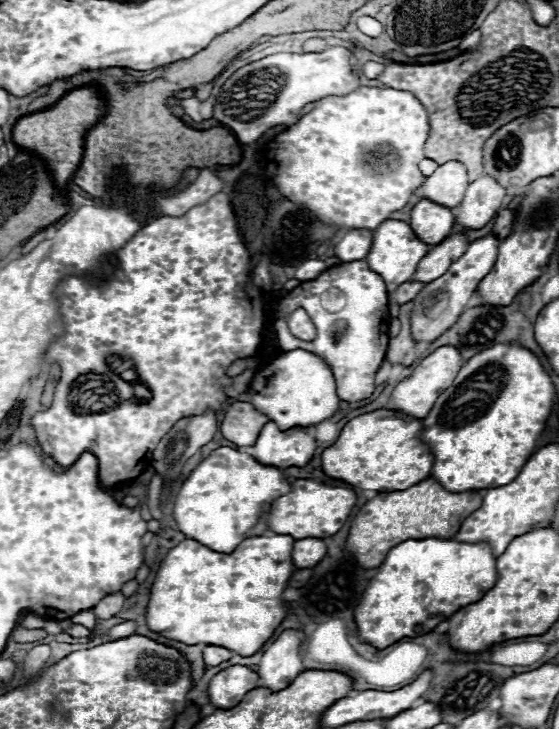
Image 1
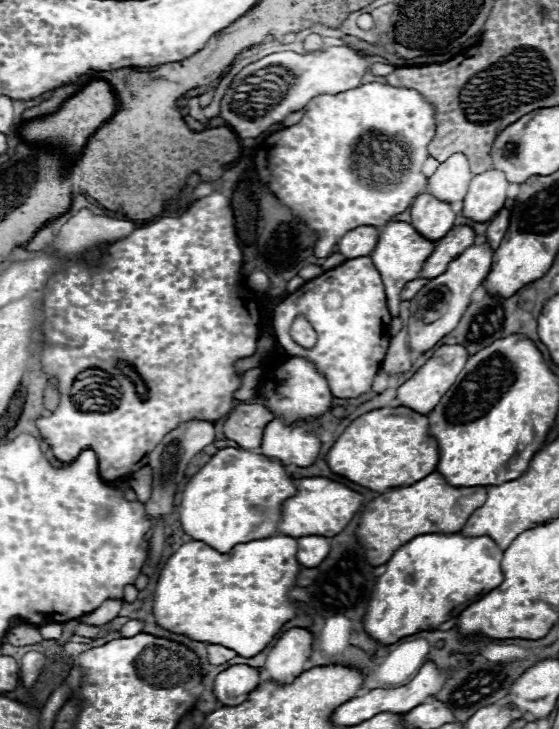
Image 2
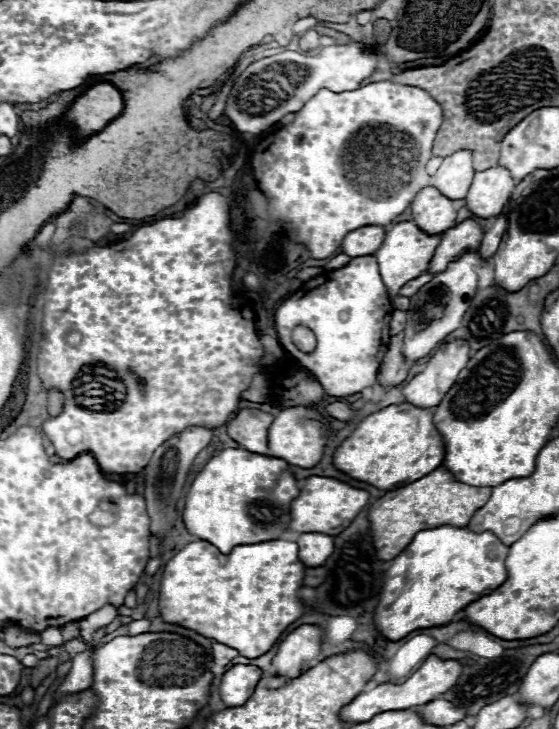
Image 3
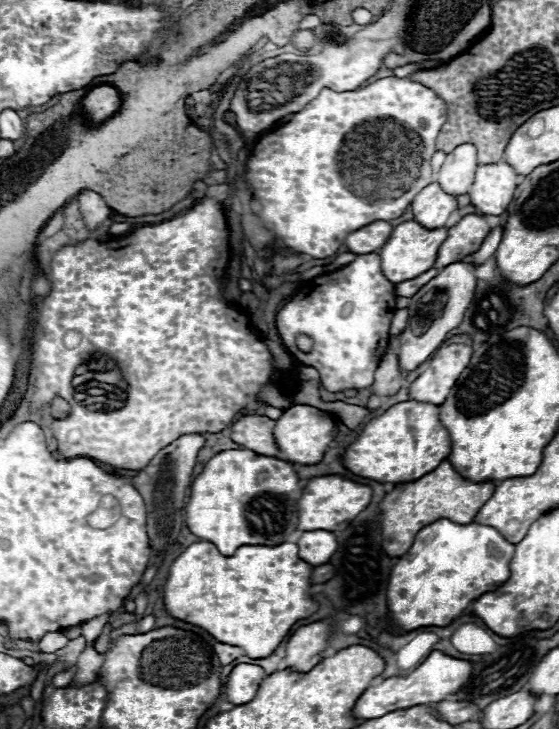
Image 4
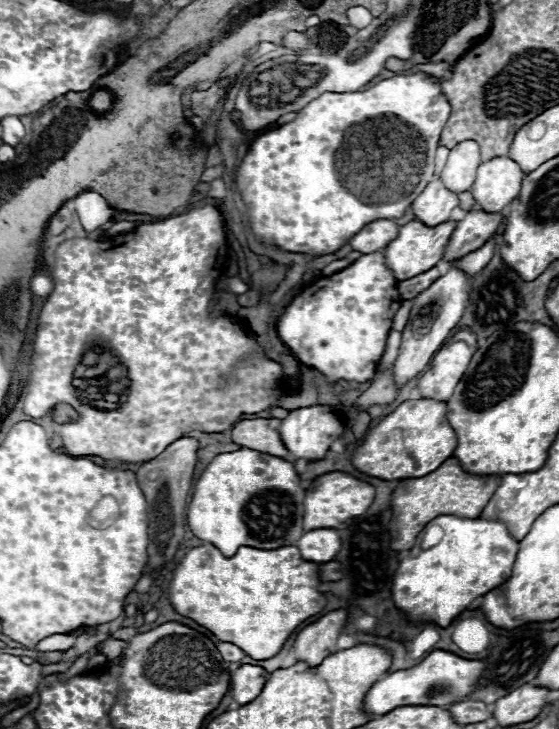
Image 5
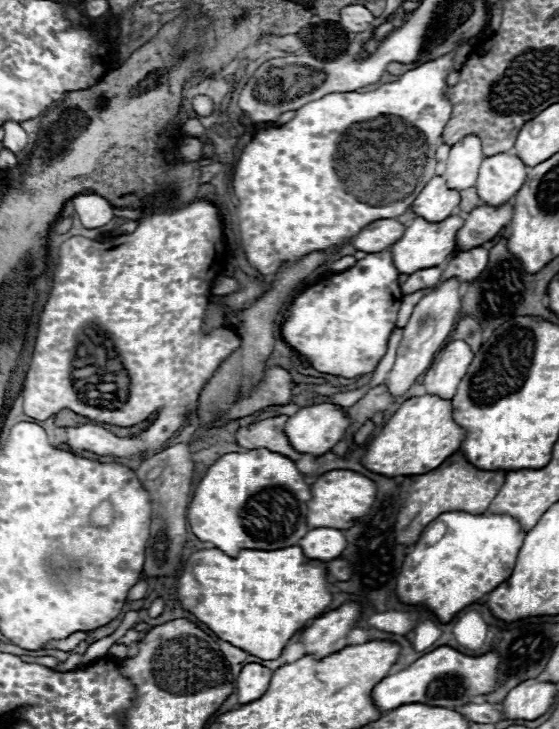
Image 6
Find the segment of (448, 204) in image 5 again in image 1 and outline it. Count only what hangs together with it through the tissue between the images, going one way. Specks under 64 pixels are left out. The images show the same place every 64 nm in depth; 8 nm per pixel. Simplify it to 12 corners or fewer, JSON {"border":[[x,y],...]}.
{"border":[[430,200],[412,208],[410,226],[436,246],[452,232],[454,214]]}

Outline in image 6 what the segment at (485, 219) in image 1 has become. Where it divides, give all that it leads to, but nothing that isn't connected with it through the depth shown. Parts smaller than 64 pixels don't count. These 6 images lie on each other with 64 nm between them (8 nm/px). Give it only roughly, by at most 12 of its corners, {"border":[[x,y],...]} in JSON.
{"border":[[512,152],[484,158],[474,186],[486,206],[522,188],[528,168]]}

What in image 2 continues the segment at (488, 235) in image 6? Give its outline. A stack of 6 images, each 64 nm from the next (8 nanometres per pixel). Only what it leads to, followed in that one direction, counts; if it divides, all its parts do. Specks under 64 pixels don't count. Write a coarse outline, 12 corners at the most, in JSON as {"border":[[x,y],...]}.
{"border":[[468,226],[450,230],[422,264],[420,278],[436,278],[476,242]]}

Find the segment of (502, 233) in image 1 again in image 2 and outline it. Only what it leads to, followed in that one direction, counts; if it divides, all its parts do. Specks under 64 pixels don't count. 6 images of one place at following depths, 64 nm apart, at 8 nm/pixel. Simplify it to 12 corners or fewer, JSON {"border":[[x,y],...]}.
{"border":[[502,208],[486,230],[492,248],[502,242],[510,212]]}

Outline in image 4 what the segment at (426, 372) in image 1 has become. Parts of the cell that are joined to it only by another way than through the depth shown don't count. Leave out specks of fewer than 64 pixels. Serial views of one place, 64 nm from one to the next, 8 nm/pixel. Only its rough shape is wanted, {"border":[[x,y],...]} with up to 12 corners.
{"border":[[446,340],[408,388],[410,400],[442,404],[468,366],[472,340]]}

